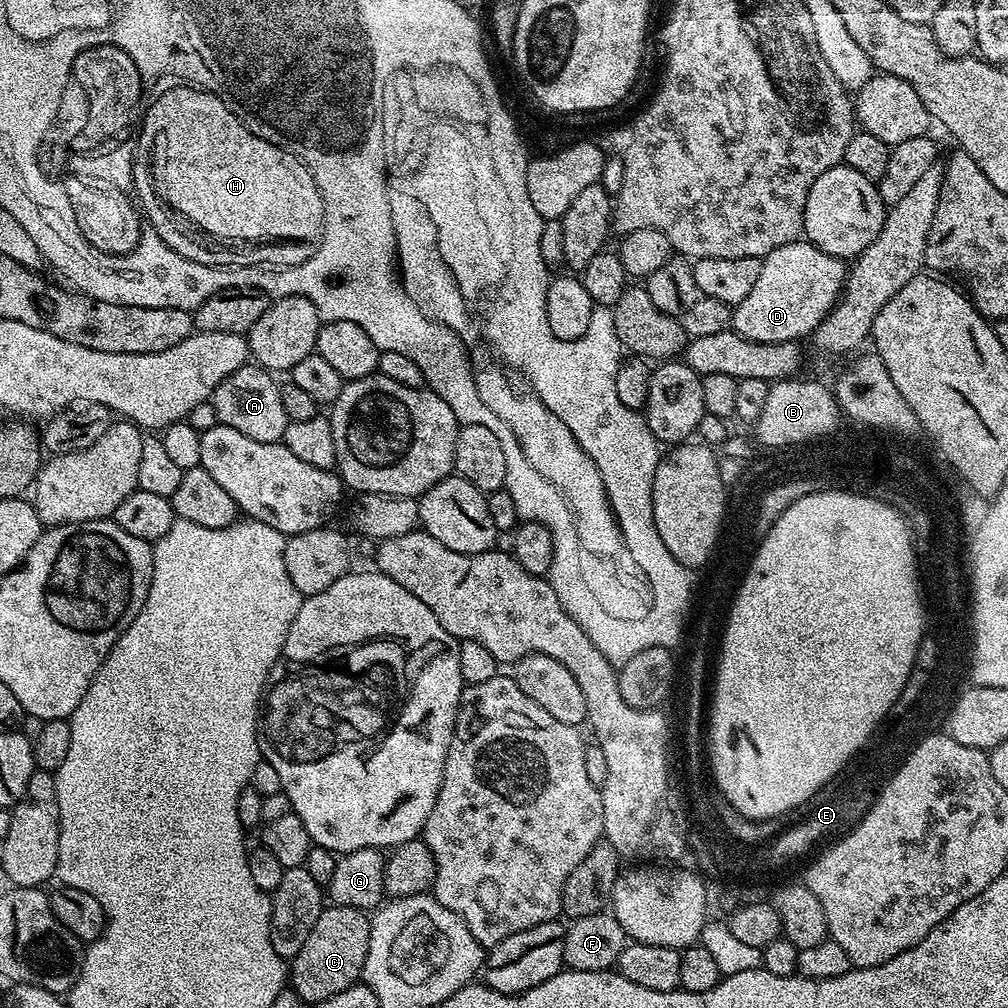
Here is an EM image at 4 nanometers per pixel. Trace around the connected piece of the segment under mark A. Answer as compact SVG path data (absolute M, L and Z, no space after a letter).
M252 362L242 365L234 370L234 374L218 382L218 386L212 391L211 403L217 412L219 423L238 430L238 434L246 434L246 438L254 438L254 442L279 444L283 441L289 421L286 409L282 406L280 384L267 368L261 368Z

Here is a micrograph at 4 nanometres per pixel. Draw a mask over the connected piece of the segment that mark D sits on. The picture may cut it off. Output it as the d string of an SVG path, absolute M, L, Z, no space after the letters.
M803 239L786 246L778 246L778 250L770 250L770 254L761 259L758 278L750 294L732 308L731 331L737 332L742 338L763 344L803 341L803 336L811 337L816 327L836 307L837 300L844 290L845 277L846 264L841 257L826 254L821 248L815 248Z

